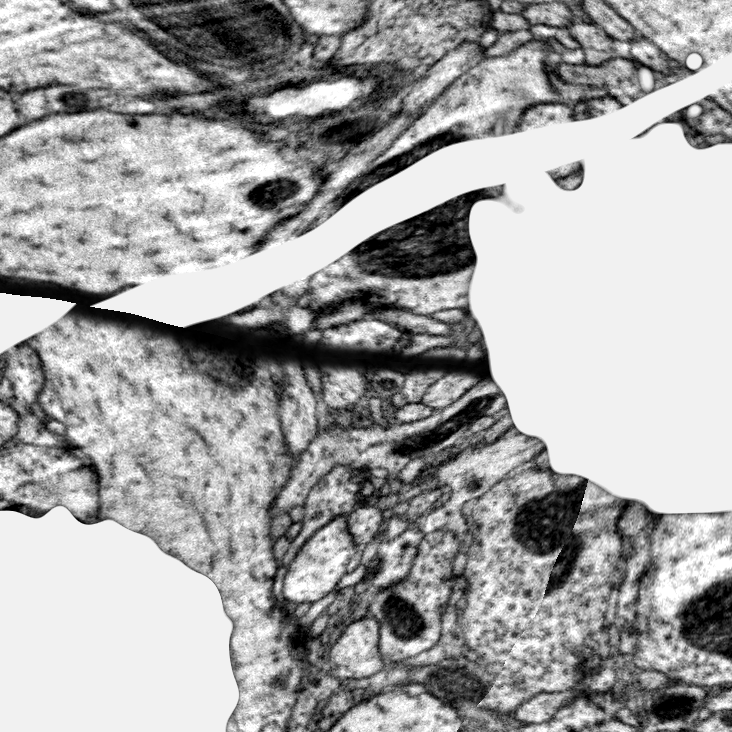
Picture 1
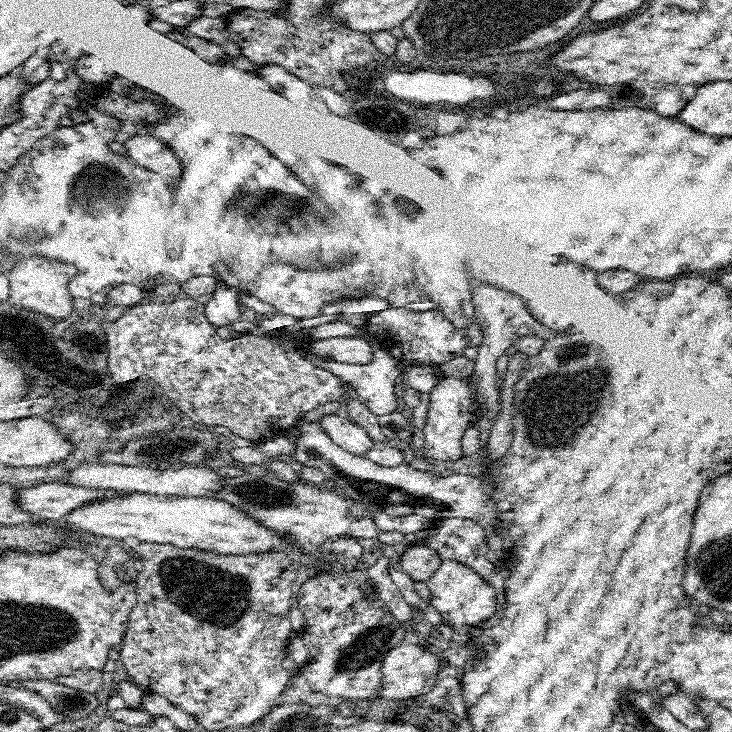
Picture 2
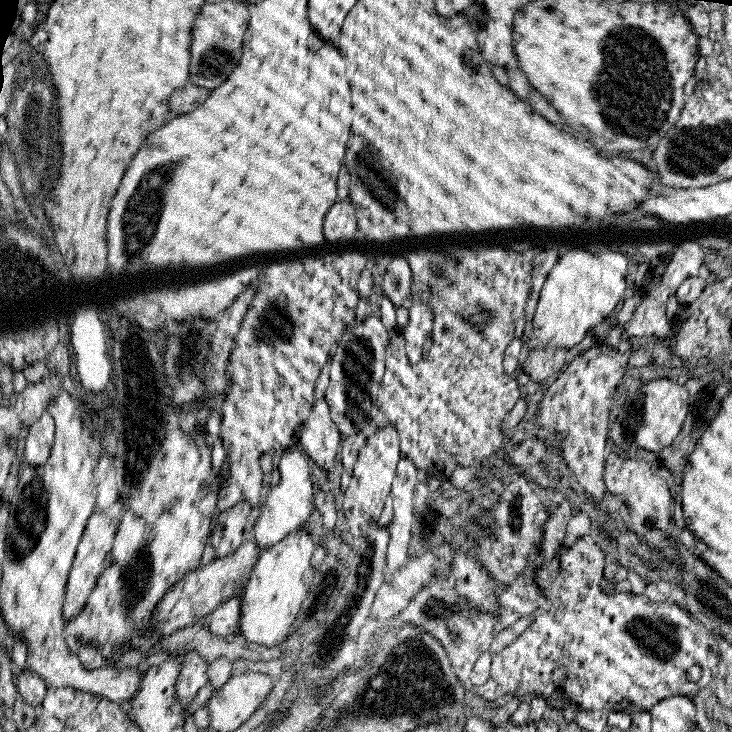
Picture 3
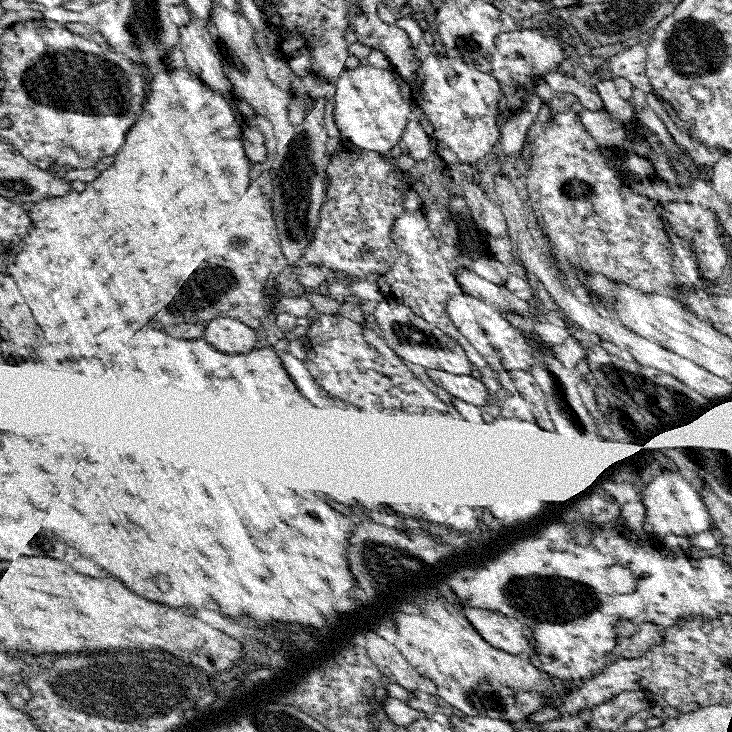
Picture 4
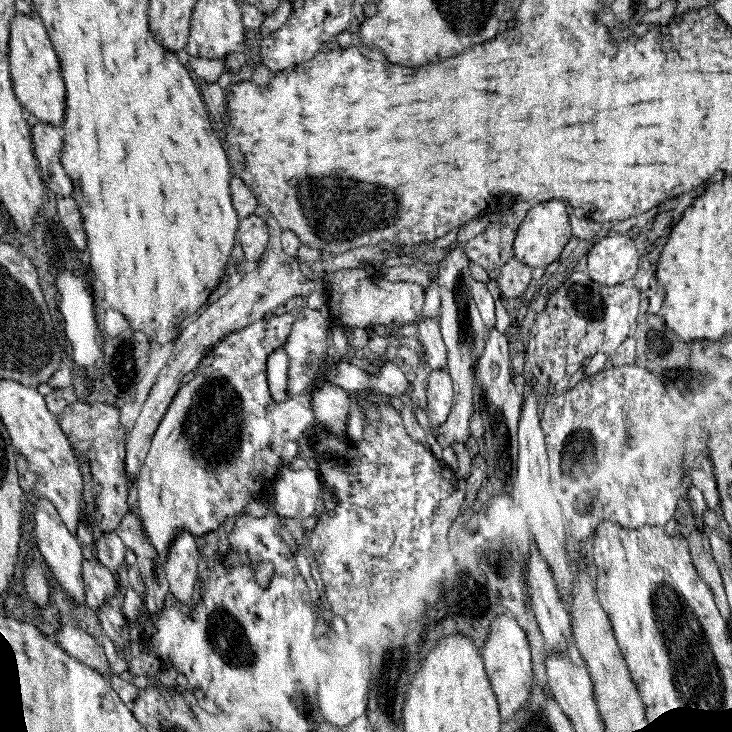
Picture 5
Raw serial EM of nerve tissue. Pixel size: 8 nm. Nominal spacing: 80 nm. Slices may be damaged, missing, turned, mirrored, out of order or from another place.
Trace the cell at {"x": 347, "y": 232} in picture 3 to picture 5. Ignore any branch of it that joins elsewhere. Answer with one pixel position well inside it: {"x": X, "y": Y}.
{"x": 253, "y": 231}

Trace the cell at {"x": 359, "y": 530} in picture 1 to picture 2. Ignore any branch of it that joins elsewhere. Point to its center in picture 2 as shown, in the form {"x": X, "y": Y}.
{"x": 421, "y": 562}

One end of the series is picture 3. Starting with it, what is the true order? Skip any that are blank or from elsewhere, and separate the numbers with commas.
3, 4, 1, 2, 5

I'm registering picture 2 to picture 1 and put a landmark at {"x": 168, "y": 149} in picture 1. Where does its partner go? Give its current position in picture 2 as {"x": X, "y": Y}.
{"x": 534, "y": 139}

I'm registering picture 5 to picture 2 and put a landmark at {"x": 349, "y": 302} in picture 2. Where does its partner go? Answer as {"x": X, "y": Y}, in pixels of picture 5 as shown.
{"x": 270, "y": 379}

